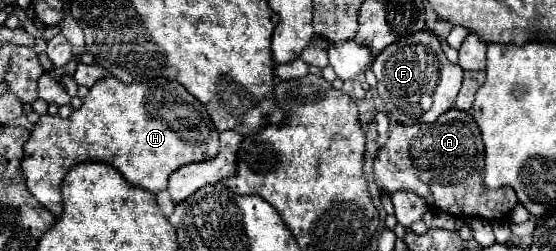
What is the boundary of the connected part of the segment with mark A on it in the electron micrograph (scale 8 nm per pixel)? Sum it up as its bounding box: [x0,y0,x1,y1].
[373,109,517,221]

